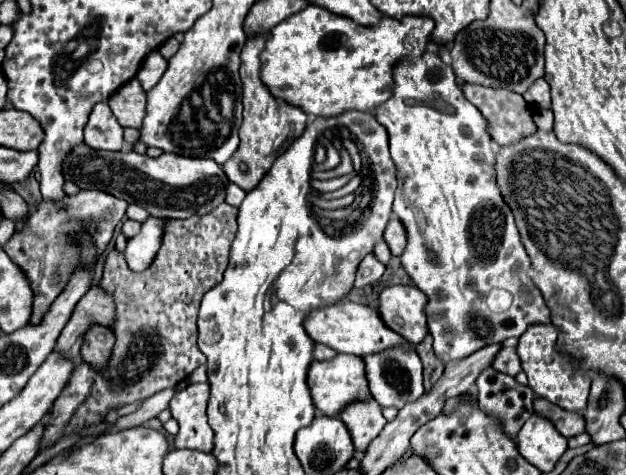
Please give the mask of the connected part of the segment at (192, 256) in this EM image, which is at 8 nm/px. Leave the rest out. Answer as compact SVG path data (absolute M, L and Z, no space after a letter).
M222 203L212 215L194 215L192 219L166 219L158 255L142 273L128 267L124 251L112 249L106 257L100 289L114 297L116 319L110 331L116 337L108 367L96 371L86 361L80 363L50 413L46 415L44 433L38 453L50 449L64 435L78 435L88 427L100 425L110 411L138 399L182 383L196 367L206 363L198 349L198 307L206 291L216 287L224 277L230 261L230 247L238 229L238 209Z

